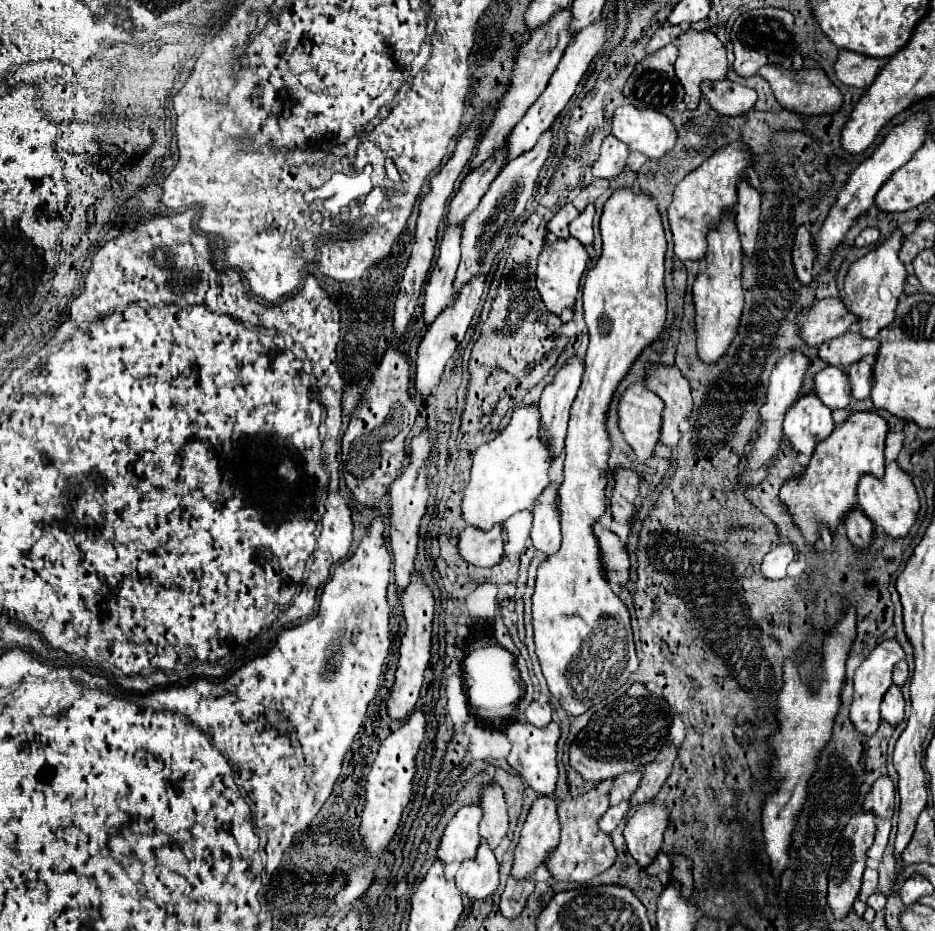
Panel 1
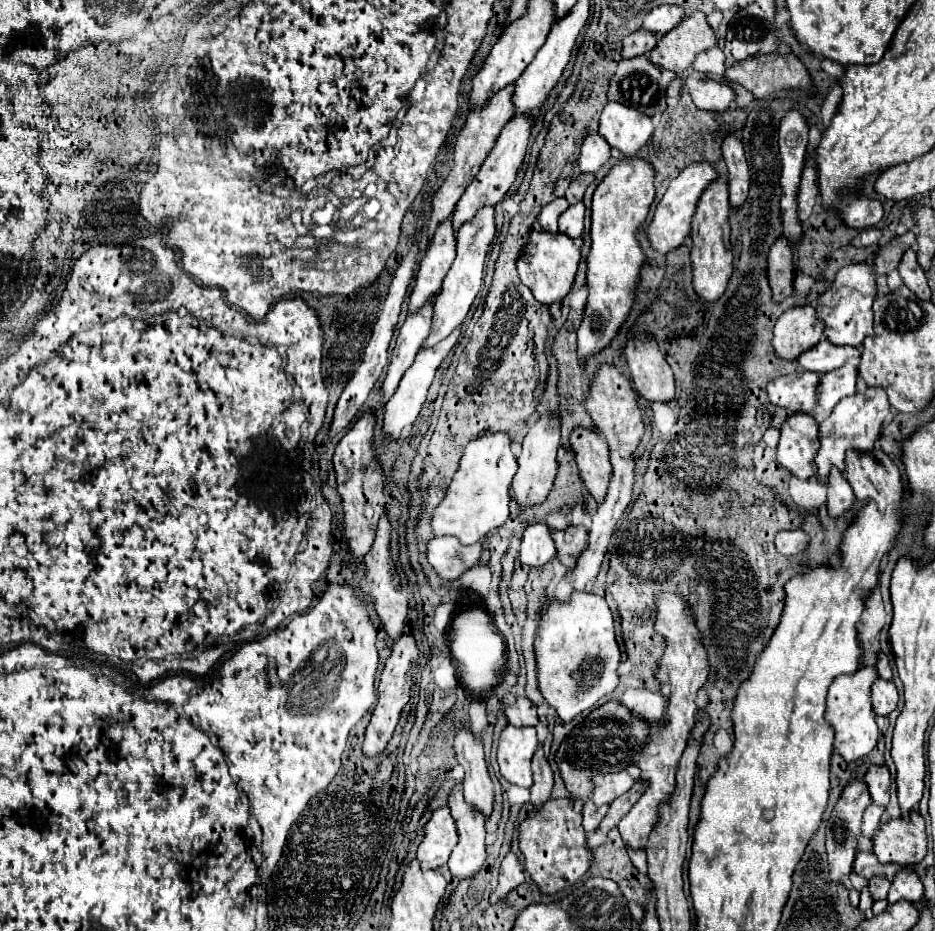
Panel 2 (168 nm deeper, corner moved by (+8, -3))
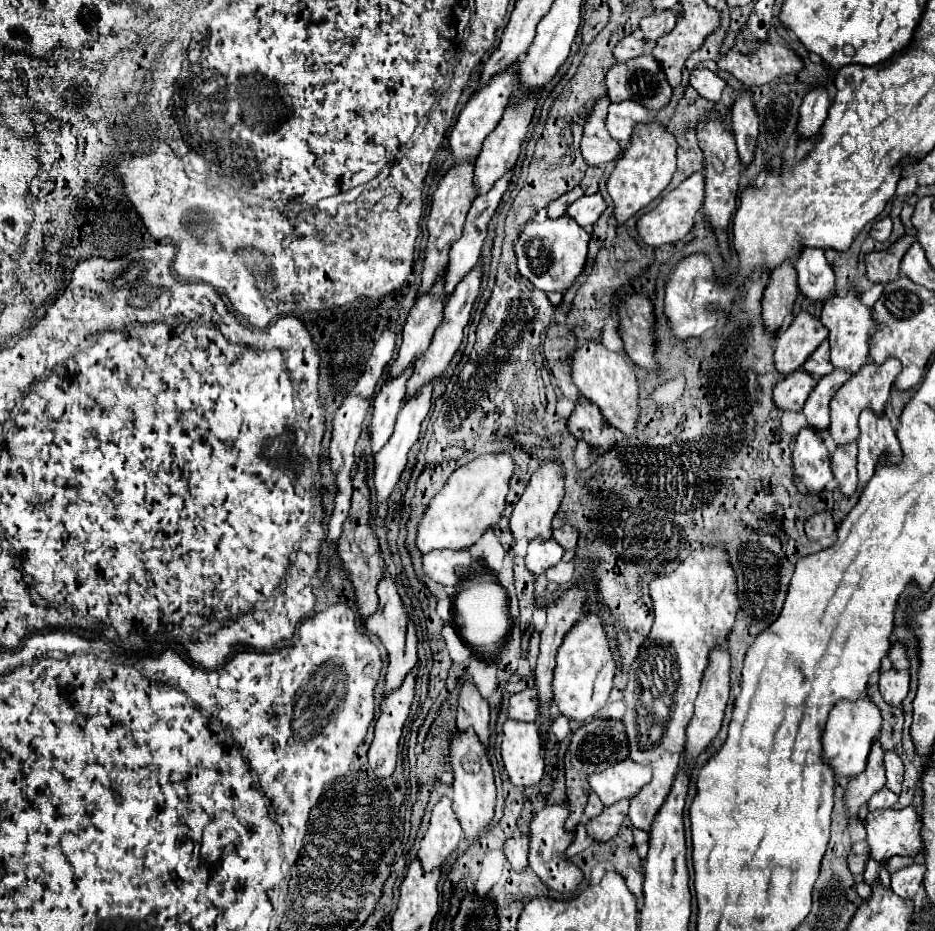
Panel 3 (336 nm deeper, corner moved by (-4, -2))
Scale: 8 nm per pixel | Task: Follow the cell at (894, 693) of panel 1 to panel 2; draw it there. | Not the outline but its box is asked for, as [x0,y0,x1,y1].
[871,680,897,716]

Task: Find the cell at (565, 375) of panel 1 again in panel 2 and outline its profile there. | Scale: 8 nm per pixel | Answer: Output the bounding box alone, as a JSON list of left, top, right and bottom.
[511,416,561,510]

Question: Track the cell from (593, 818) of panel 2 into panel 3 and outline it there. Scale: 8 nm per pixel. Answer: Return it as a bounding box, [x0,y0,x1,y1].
[585,793,605,819]

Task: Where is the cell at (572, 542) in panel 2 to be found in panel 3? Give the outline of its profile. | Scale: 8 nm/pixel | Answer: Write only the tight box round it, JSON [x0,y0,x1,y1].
[553,525,579,561]

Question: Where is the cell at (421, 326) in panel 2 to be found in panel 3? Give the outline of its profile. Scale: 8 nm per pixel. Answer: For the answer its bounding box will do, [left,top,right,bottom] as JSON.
[369,365,413,455]

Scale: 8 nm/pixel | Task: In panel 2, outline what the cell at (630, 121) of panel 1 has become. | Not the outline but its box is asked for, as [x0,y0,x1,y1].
[599,102,653,156]

